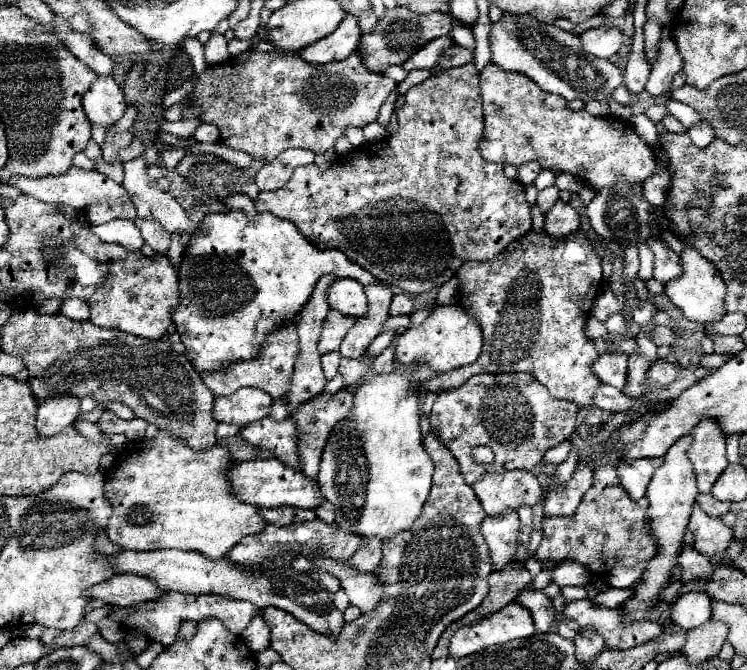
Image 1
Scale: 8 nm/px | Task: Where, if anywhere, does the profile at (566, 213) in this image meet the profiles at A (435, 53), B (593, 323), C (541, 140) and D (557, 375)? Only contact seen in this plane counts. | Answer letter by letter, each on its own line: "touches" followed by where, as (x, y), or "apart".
A: apart
B: apart
C: apart
D: touches (560, 237)

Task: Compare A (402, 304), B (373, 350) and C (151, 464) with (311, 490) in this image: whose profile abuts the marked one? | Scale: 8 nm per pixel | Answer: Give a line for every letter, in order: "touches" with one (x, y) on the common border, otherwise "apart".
A: apart
B: apart
C: touches (233, 490)

